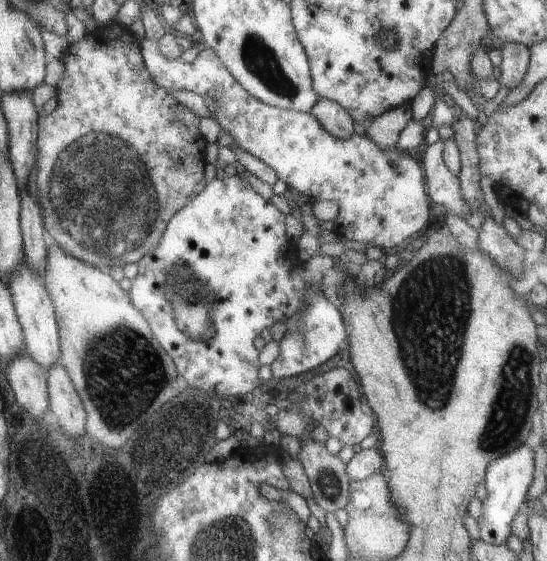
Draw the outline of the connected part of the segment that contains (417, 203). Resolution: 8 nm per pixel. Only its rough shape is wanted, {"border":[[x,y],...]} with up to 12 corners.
{"border":[[141,40],[154,82],[199,94],[234,144],[336,232],[390,248],[428,227],[420,164],[259,101],[212,48]]}

